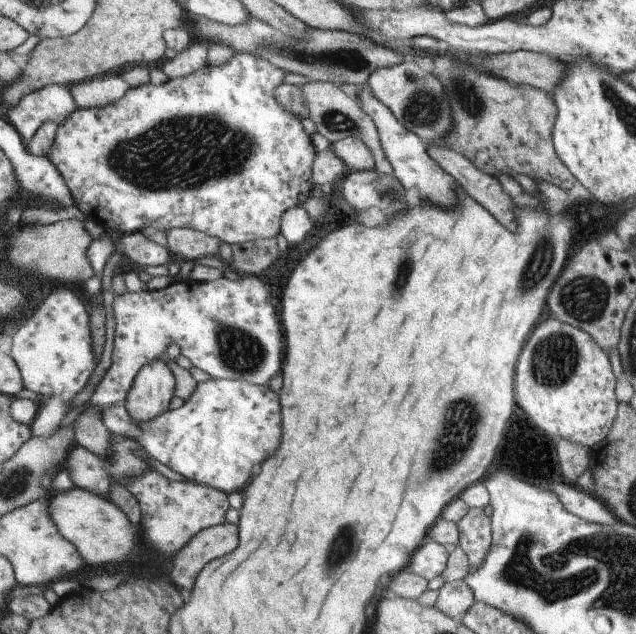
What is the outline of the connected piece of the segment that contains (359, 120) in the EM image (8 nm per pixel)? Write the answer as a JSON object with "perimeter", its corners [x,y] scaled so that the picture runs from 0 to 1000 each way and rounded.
{"perimeter":[[[514,128],[478,131],[473,136],[478,139],[478,162],[483,162],[487,186],[495,194],[498,208],[511,215],[520,227],[549,216],[568,219],[588,243],[590,267],[607,276],[621,276],[590,191],[550,144]]]}

